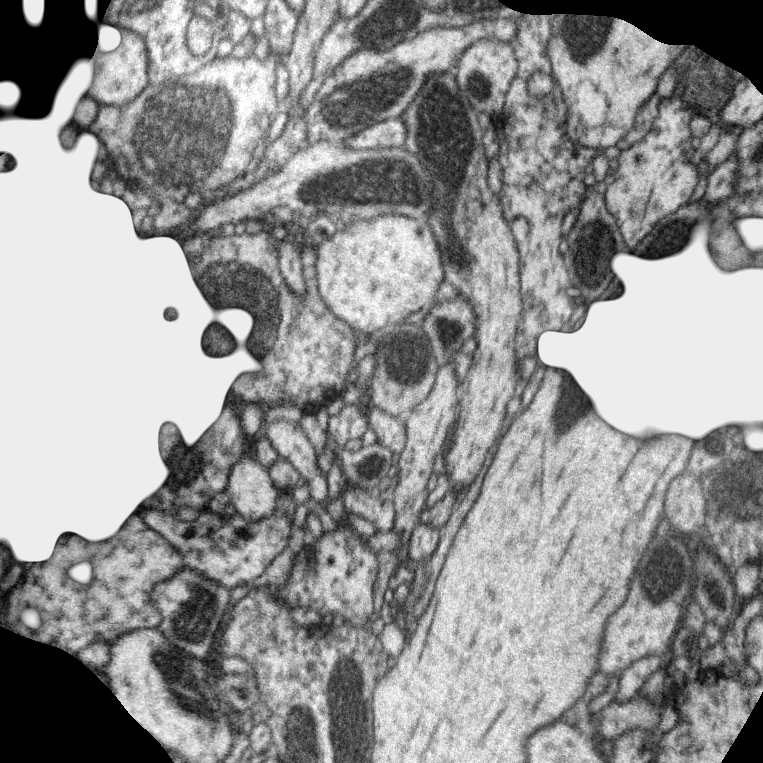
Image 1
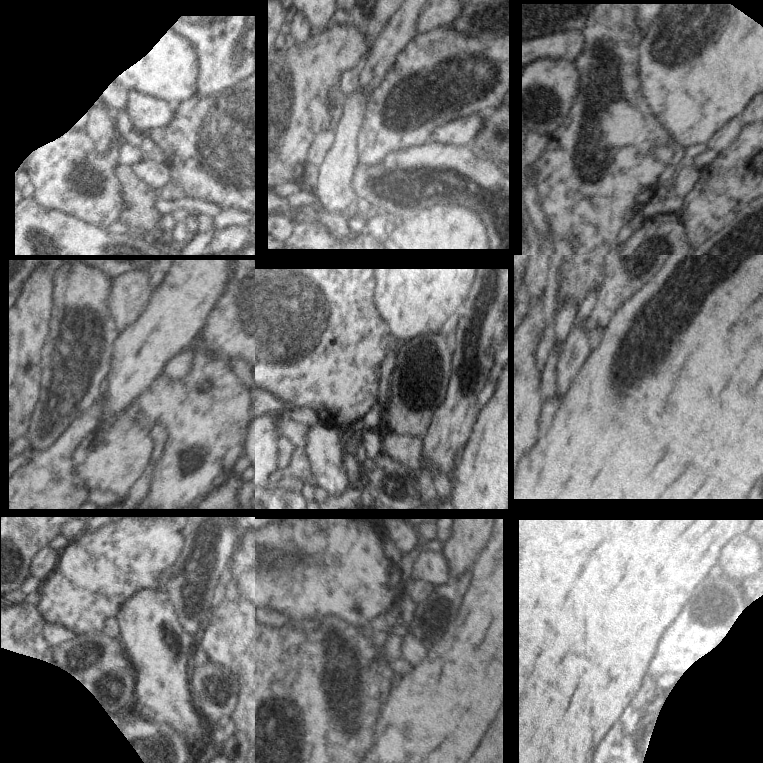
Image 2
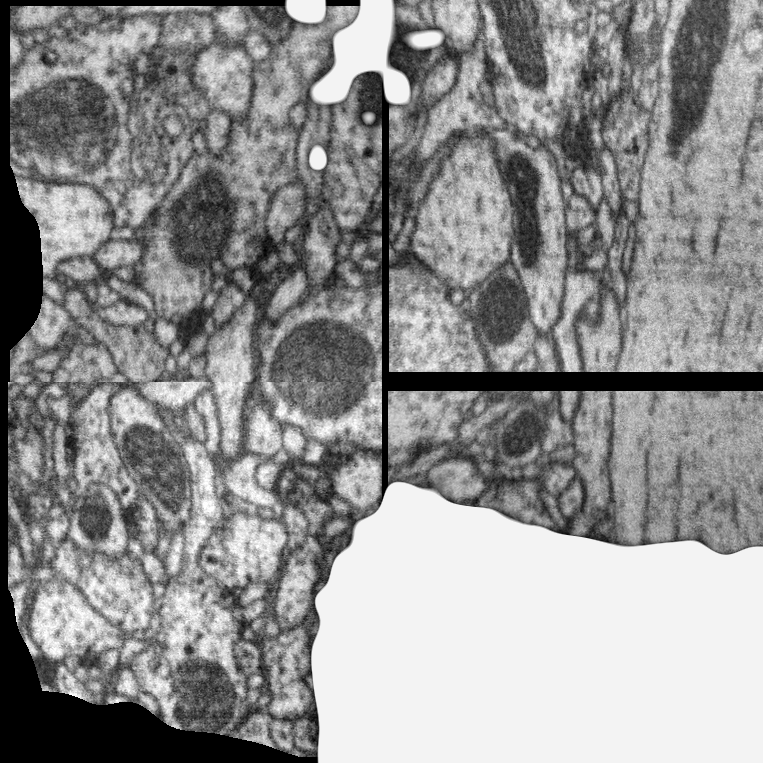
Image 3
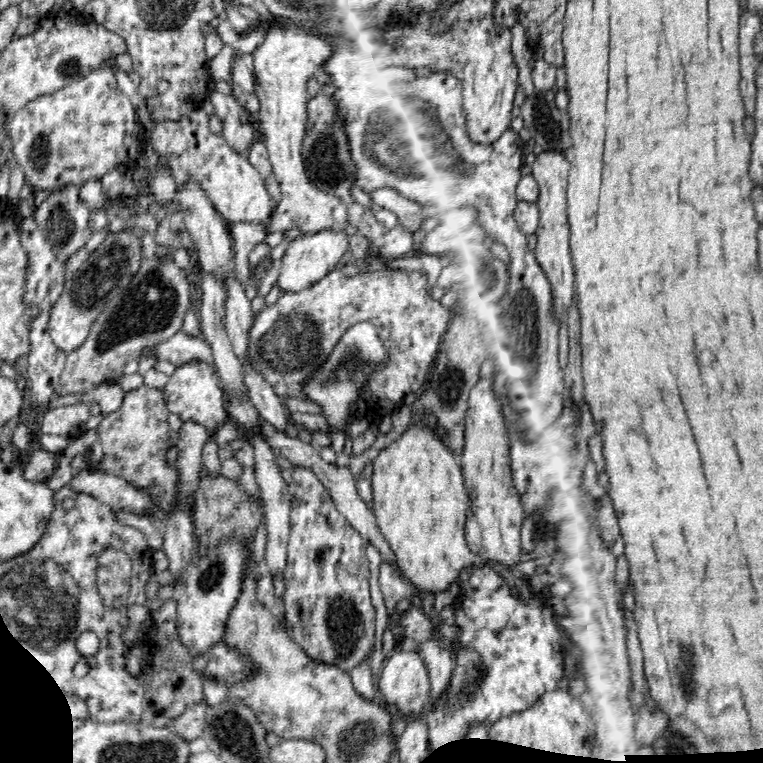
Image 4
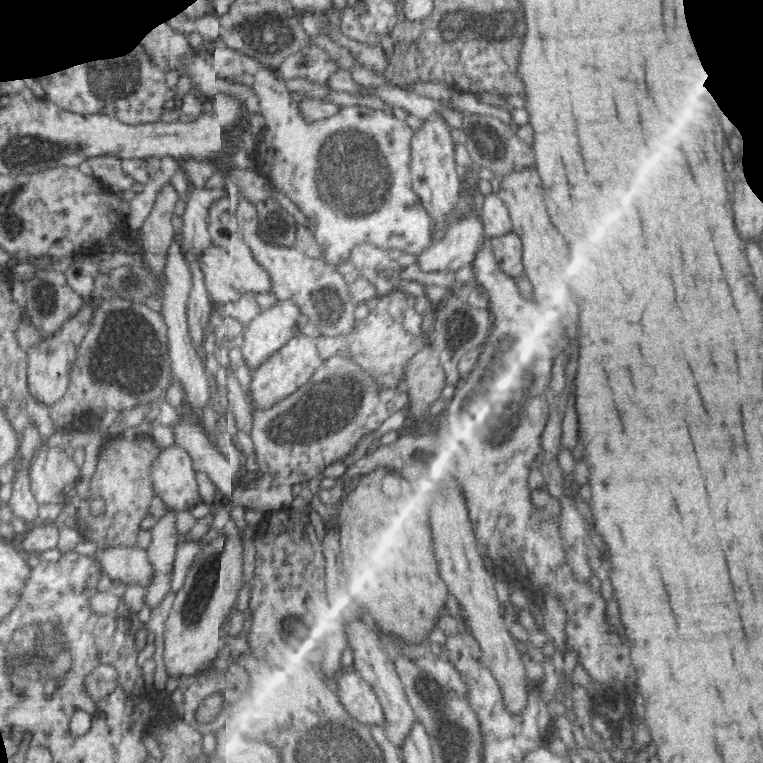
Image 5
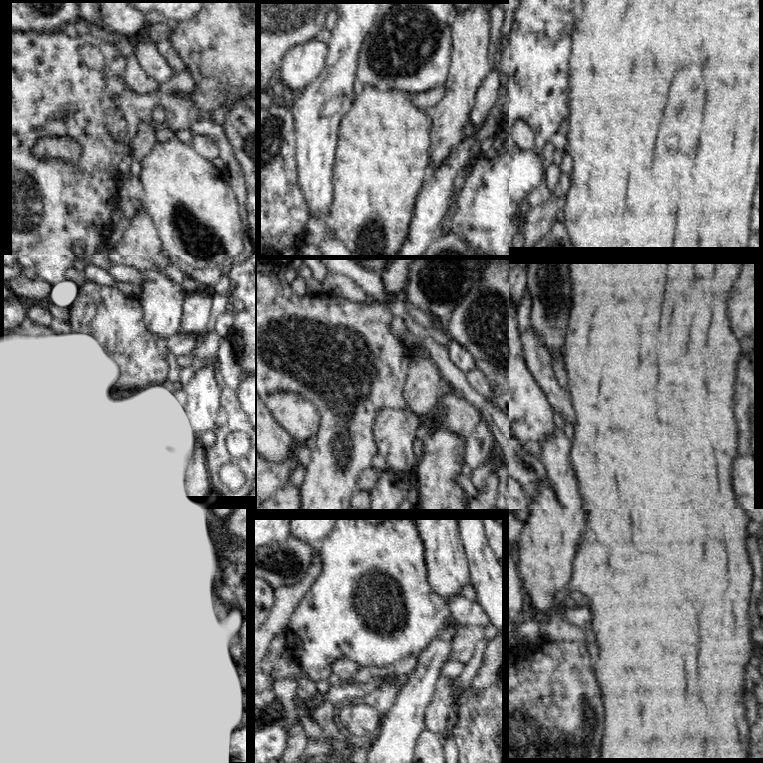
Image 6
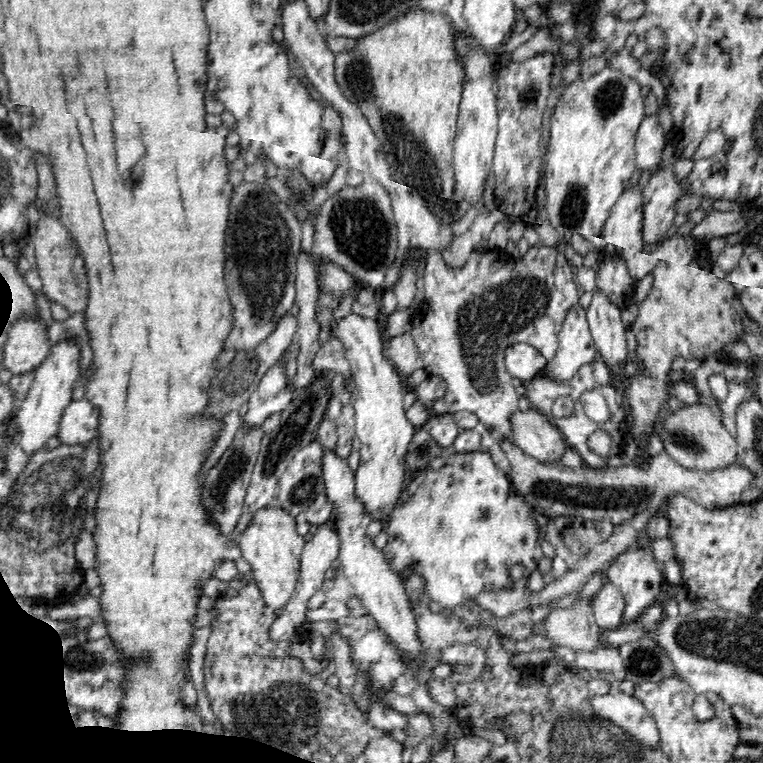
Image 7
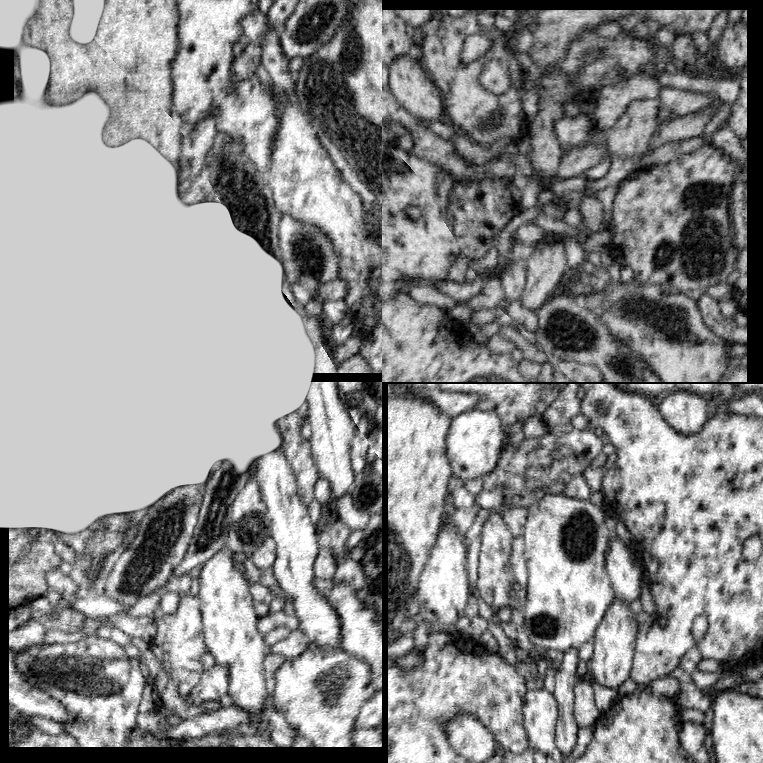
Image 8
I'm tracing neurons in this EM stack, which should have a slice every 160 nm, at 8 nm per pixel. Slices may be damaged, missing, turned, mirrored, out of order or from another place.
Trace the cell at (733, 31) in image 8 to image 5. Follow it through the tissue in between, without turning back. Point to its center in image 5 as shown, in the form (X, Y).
(47, 367)

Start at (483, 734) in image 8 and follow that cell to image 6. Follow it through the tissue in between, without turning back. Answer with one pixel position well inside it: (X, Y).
(292, 412)

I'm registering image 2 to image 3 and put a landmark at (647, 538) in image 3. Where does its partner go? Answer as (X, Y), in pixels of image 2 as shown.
(480, 639)

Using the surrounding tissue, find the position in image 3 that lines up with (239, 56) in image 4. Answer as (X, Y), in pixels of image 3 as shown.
(276, 648)

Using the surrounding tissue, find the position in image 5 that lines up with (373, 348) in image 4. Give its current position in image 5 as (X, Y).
(338, 393)

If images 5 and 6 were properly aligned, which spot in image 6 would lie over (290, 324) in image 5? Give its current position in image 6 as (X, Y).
(298, 462)

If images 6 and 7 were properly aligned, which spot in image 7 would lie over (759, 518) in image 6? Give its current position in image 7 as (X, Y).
(67, 487)

